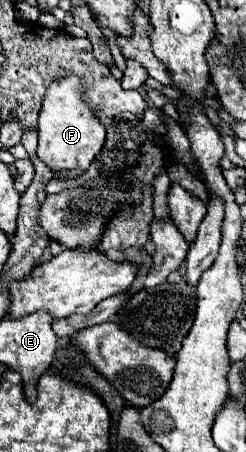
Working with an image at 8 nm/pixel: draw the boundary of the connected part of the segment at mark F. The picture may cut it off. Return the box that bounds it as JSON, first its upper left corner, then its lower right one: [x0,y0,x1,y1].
[36,78,106,176]

